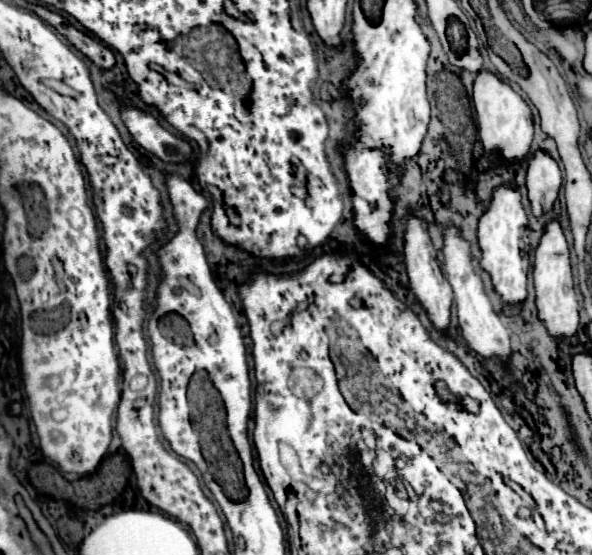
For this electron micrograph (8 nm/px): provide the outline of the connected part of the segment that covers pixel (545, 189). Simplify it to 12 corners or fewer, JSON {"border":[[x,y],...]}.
{"border":[[538,149],[526,175],[534,215],[552,209],[562,173]]}

